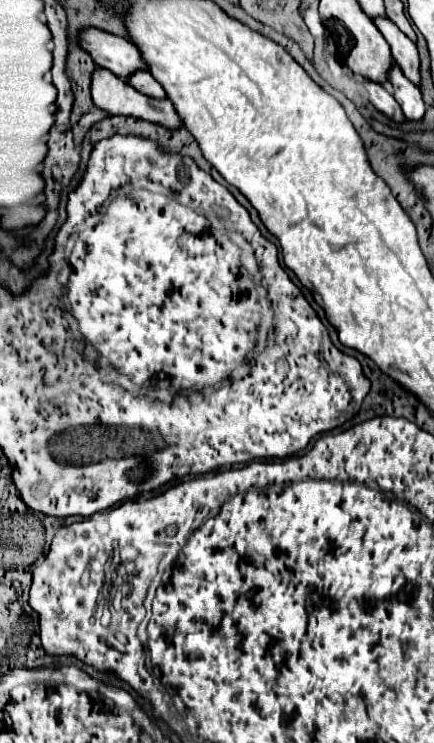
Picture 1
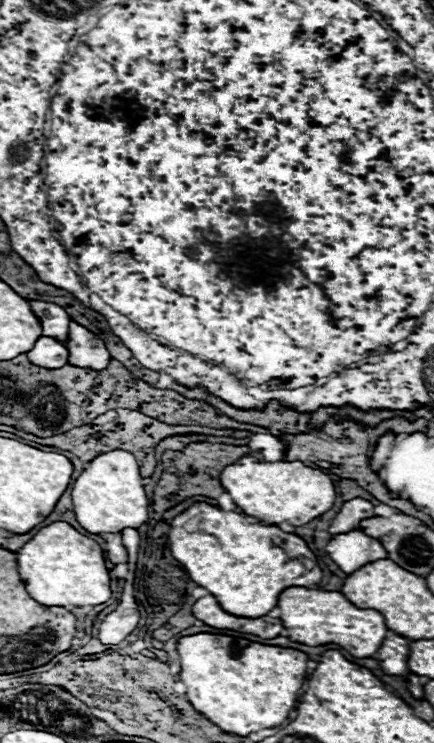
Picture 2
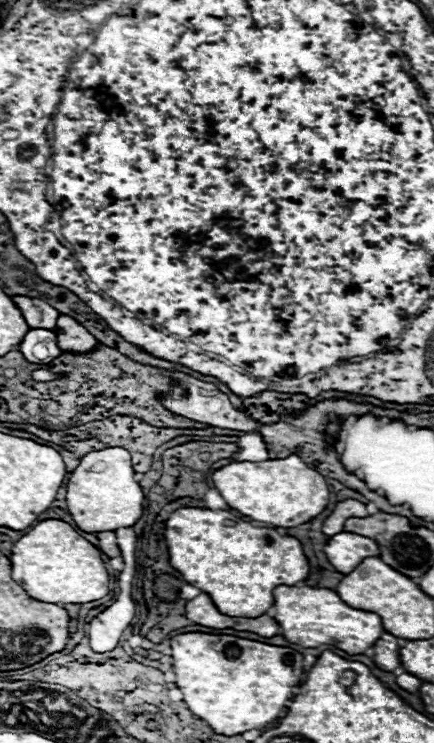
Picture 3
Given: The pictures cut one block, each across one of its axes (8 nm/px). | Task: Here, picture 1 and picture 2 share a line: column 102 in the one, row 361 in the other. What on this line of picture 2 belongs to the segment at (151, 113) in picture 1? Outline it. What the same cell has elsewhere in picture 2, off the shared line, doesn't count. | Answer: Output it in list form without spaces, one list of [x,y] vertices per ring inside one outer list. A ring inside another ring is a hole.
[[[72,322],[66,348],[70,352],[68,364],[80,366],[80,368],[92,368],[102,370],[110,362],[110,354],[106,350],[106,344],[92,332],[88,332],[84,326]]]

